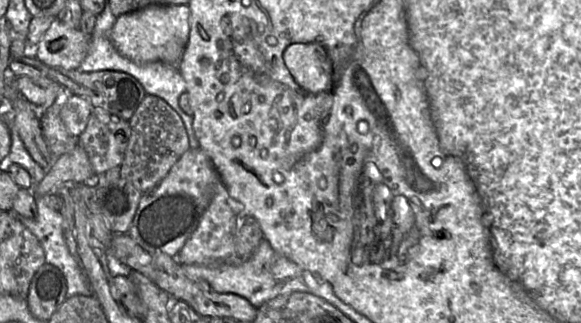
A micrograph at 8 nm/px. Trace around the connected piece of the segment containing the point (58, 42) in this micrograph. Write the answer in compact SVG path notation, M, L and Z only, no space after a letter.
M55 19L39 43L32 48L32 53L38 60L48 66L75 70L87 55L89 45L90 38L86 37L80 29L71 28L59 19Z

